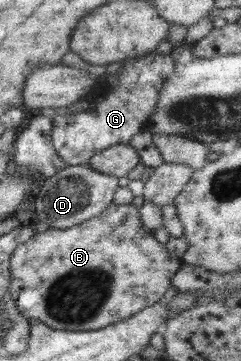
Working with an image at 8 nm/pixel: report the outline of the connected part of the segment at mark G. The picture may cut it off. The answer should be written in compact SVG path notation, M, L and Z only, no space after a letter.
M158 52L149 53L143 58L130 58L122 61L121 70L116 72L117 84L109 88L109 94L101 99L94 109L87 111L85 108L73 112L70 115L55 115L52 118L53 150L59 156L60 162L69 166L89 164L89 159L94 154L109 148L115 144L127 144L132 136L141 132L143 124L150 120L150 114L157 104L160 90L170 74L173 74L176 60L169 55L161 55Z

